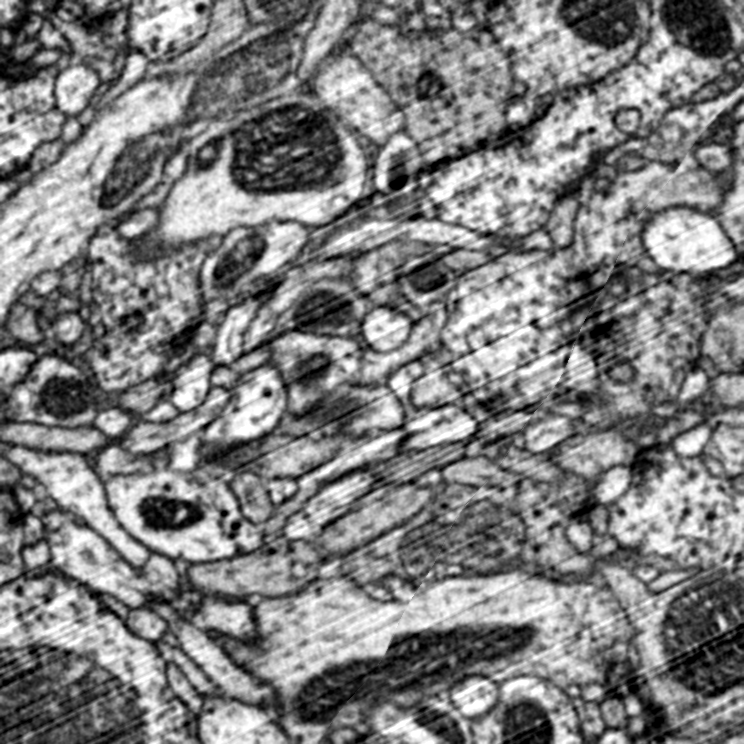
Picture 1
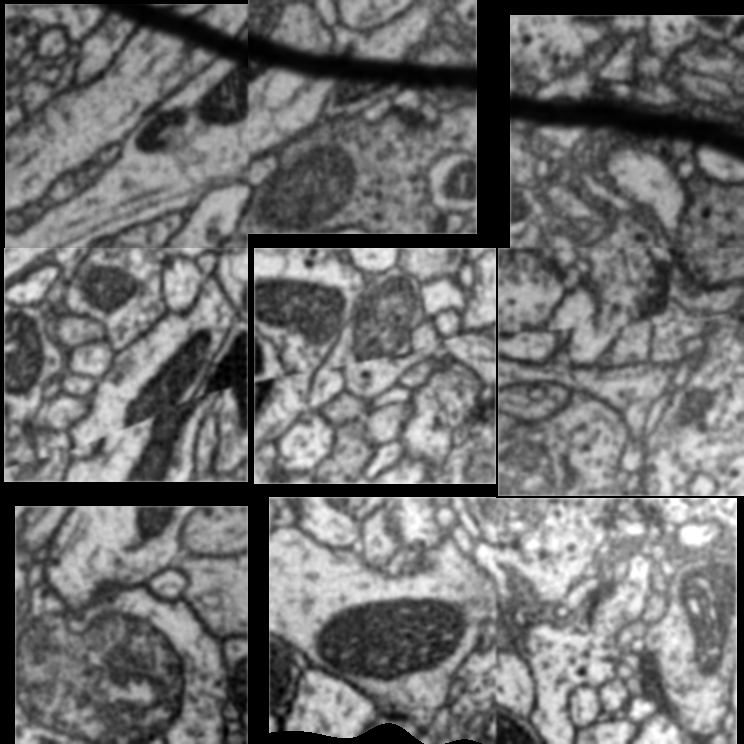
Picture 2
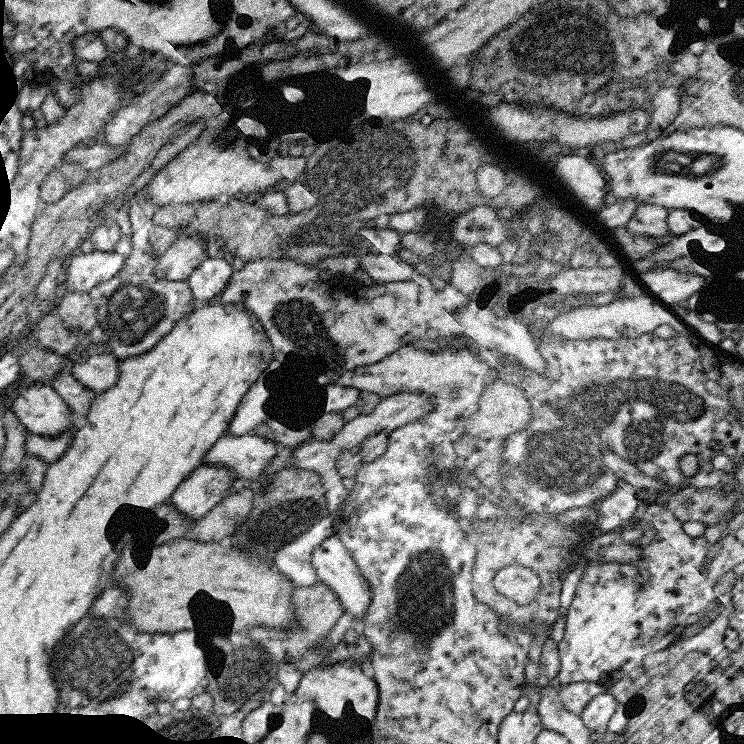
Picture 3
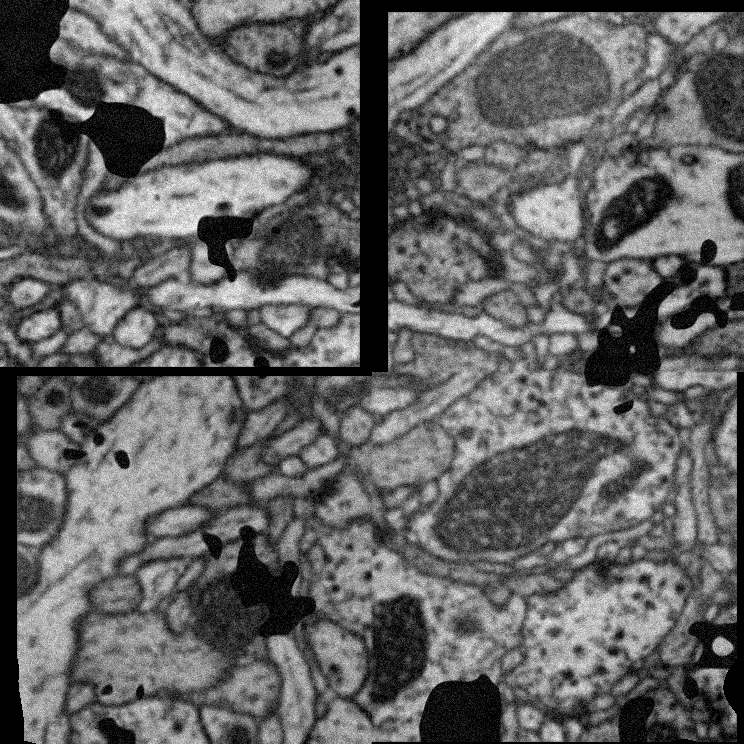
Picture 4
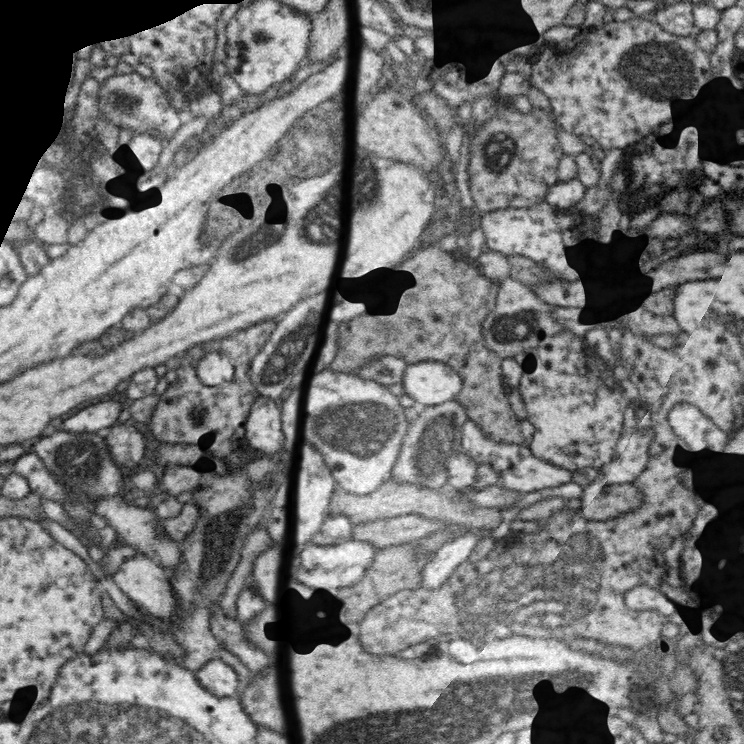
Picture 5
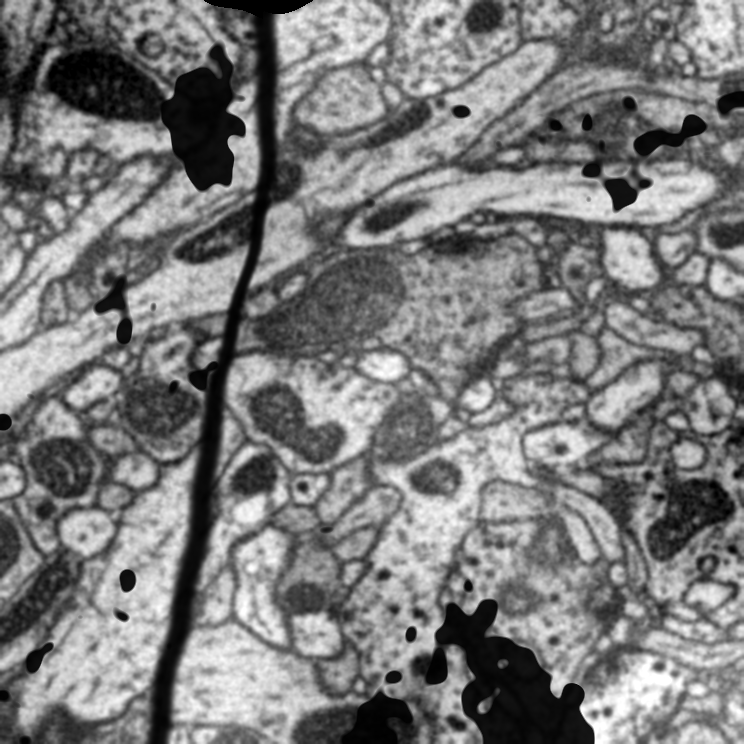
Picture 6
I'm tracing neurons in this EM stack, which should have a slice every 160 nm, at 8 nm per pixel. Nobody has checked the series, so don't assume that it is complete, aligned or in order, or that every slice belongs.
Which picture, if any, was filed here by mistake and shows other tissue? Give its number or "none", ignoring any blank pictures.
none

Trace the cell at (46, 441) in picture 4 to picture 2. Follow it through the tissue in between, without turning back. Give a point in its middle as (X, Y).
(94, 360)

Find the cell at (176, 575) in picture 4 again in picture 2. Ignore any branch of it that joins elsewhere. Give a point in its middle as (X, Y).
(271, 389)

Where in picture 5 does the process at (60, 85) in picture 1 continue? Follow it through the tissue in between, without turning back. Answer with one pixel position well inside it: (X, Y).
(142, 154)

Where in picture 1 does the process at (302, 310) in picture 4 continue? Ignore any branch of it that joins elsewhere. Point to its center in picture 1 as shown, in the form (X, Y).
(383, 328)

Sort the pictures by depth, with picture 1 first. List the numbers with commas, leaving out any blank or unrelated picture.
1, 5, 2, 6, 3, 4

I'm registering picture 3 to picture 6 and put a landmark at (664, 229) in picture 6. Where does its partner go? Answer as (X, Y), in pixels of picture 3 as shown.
(640, 163)

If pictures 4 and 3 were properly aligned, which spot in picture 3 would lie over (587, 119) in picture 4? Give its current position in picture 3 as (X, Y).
(588, 86)

